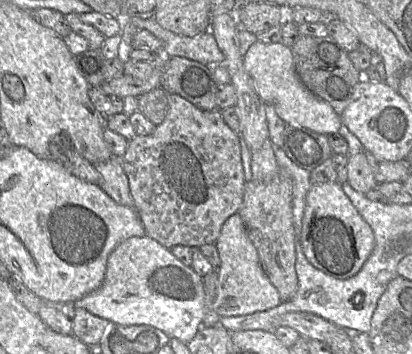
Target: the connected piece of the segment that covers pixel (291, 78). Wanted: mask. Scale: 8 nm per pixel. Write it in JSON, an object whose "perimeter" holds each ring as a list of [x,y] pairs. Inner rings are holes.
{"perimeter":[[[257,41],[243,56],[244,68],[252,77],[256,91],[264,104],[271,105],[286,124],[330,135],[339,133],[341,117],[326,101],[312,94],[300,81],[295,71],[290,48],[284,44],[265,44]]]}

